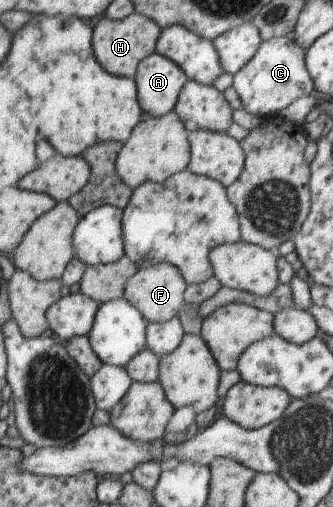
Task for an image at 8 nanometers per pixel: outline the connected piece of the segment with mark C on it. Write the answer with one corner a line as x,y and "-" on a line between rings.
290,36
270,38
260,42
255,56
232,76
232,89
237,93
242,108
254,114
269,114
285,109
299,97
303,97
303,78
305,78
305,94
313,90
311,75
303,64
303,49
291,40

